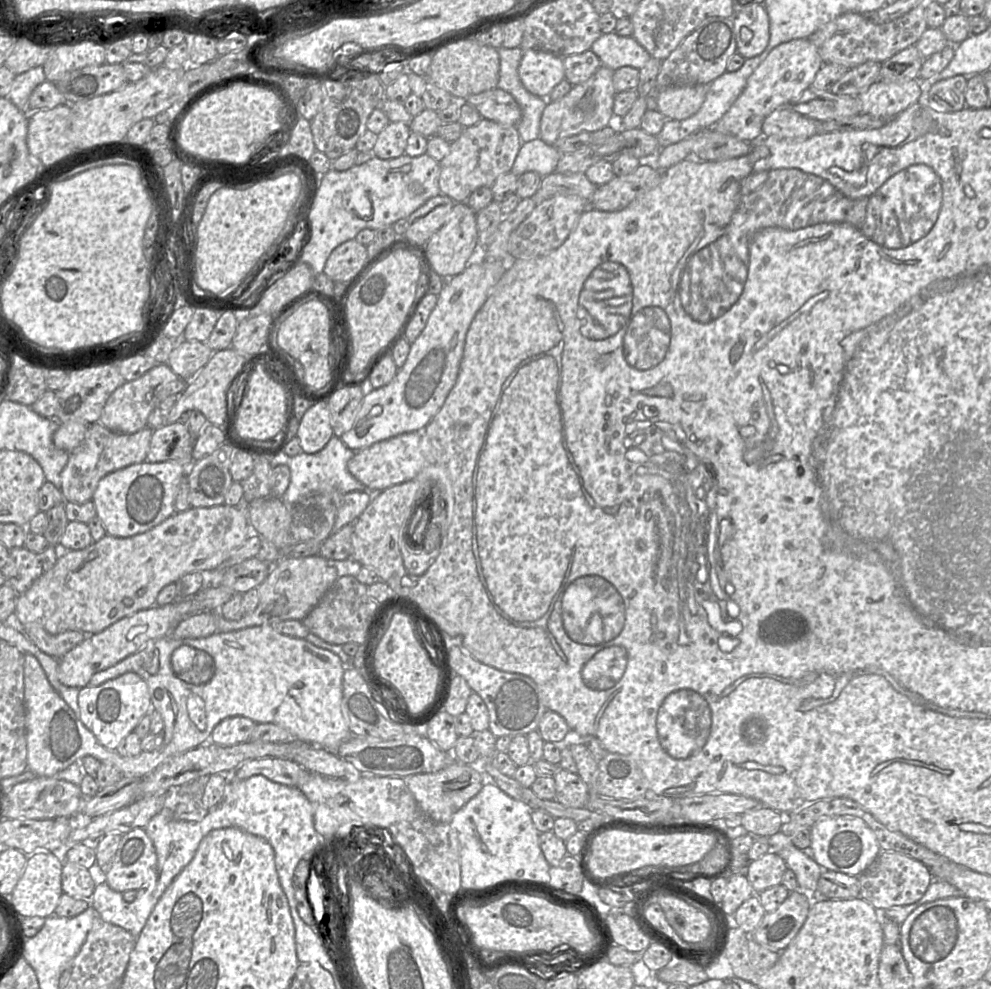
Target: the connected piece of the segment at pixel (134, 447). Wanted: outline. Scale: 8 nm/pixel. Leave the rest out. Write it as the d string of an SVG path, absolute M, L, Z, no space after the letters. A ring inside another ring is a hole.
M99 421L88 425L82 443L69 453L68 462L61 472L60 490L63 494L64 500L66 502L73 502L77 504L83 504L85 502L91 501L99 481L104 476L129 465L146 461L152 435L153 430L147 426L136 433L125 434L113 432L104 427Z

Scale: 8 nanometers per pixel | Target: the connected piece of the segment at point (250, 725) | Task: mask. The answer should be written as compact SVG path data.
M243 716L223 719L212 731L210 741L221 746L234 746L248 742L257 723Z

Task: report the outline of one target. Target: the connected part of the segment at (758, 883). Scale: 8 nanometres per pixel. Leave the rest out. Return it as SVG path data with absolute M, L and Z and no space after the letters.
M770 850L760 858L749 862L746 878L751 884L755 893L781 884L782 877L787 866L784 860Z

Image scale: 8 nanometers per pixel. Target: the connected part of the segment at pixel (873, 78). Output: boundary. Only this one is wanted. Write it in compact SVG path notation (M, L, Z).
M867 61L848 69L830 88L830 92L842 96L858 96L880 80L881 63Z

